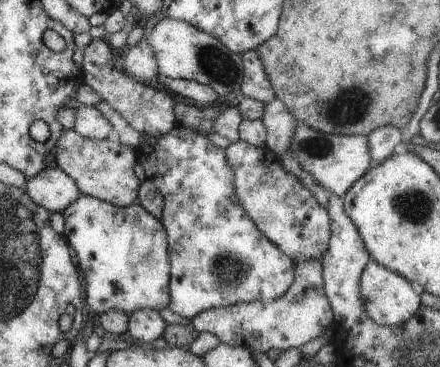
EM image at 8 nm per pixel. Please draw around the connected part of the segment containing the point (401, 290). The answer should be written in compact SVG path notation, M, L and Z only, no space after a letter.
M371 260L365 265L360 276L360 295L367 316L374 320L375 324L386 327L404 325L422 307L421 297L413 290L411 282Z

